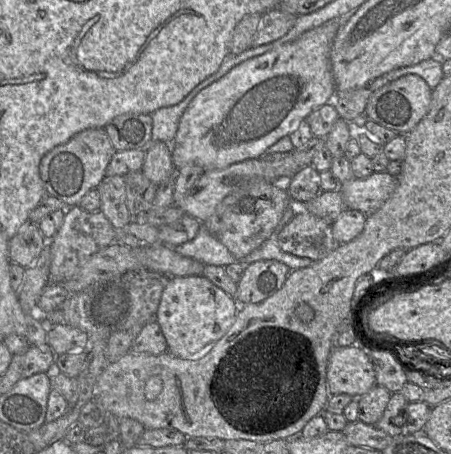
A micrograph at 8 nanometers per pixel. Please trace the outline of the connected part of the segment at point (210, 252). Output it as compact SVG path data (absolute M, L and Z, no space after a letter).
M202 224L195 238L174 247L178 254L197 260L204 265L227 266L235 258Z

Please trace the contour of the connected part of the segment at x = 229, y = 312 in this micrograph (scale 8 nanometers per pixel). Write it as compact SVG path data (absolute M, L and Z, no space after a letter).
M201 275L167 279L154 320L167 342L167 351L179 358L199 356L220 340L233 324L240 308L234 297Z

